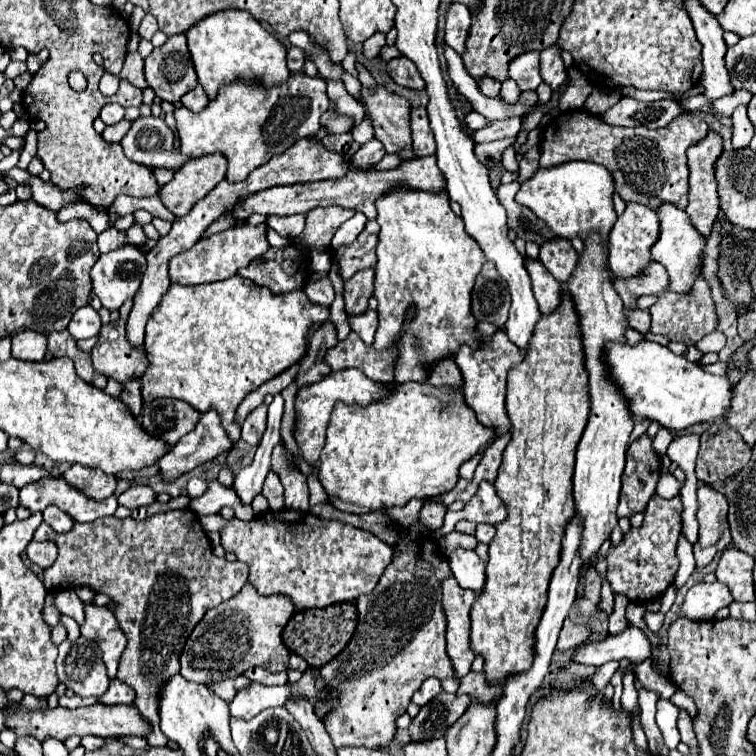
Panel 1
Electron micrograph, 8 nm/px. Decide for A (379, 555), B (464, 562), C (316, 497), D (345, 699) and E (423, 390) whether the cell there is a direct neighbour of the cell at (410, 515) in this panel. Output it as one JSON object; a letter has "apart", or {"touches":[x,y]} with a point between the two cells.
{"A":"apart","B":"apart","C":"apart","D":{"touches":[391,520]},"E":{"touches":[403,505]}}

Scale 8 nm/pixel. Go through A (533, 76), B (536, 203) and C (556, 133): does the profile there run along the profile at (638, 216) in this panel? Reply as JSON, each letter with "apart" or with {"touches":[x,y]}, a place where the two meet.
{"A":"apart","B":{"touches":[611,229]},"C":{"touches":[642,204]}}

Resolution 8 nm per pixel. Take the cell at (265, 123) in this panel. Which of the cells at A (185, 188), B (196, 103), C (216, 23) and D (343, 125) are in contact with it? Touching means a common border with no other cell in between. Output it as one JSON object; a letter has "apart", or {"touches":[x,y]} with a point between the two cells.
{"A":{"touches":[211,154]},"B":{"touches":[194,111]},"C":{"touches":[251,85]},"D":{"touches":[323,114]}}

